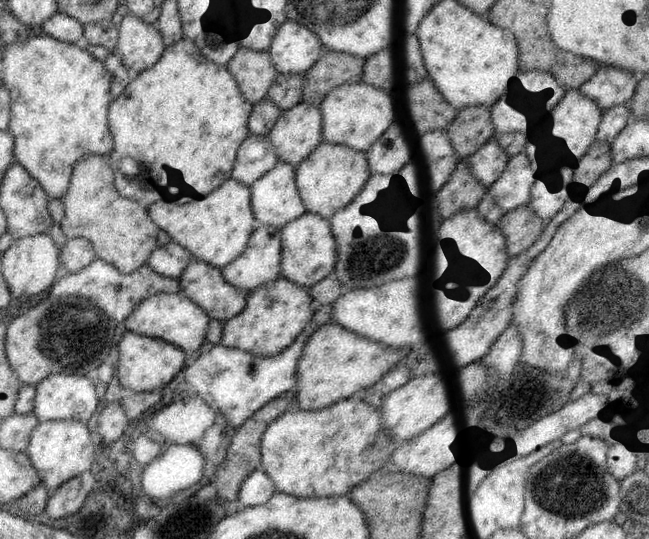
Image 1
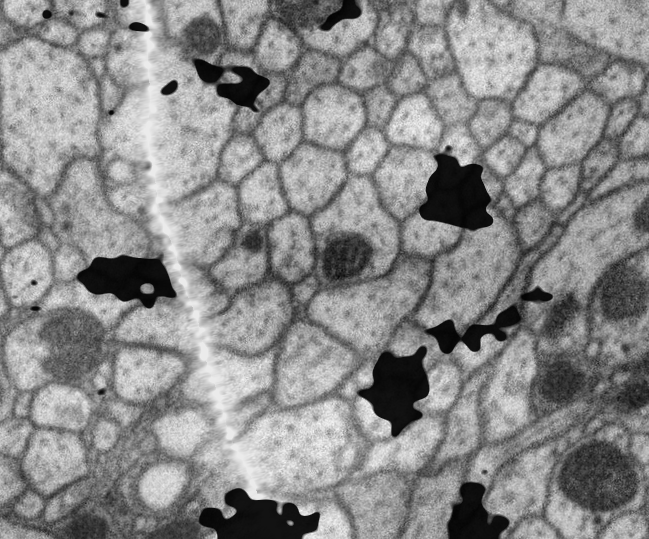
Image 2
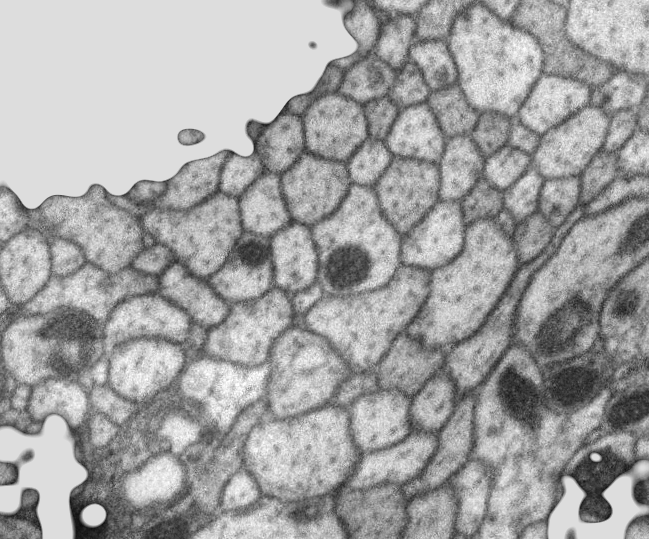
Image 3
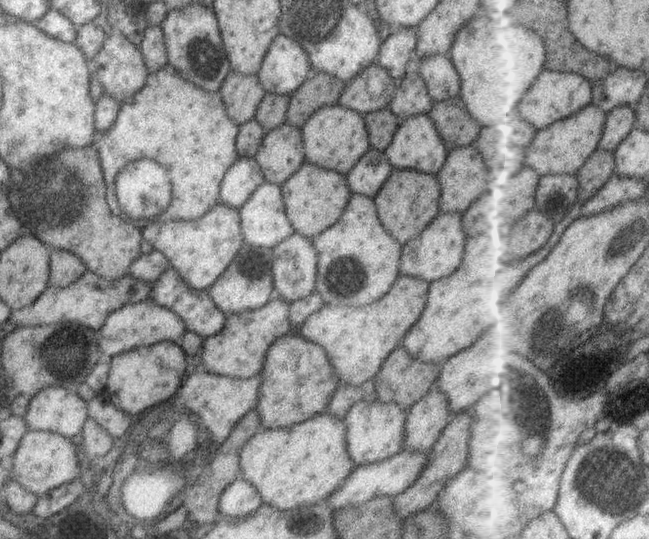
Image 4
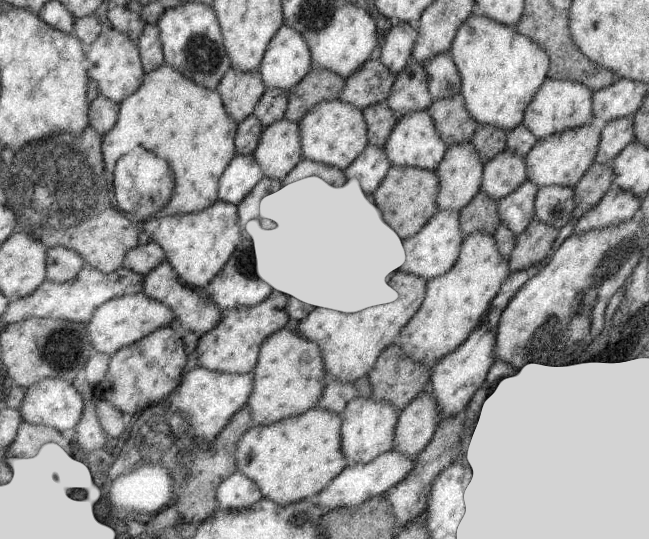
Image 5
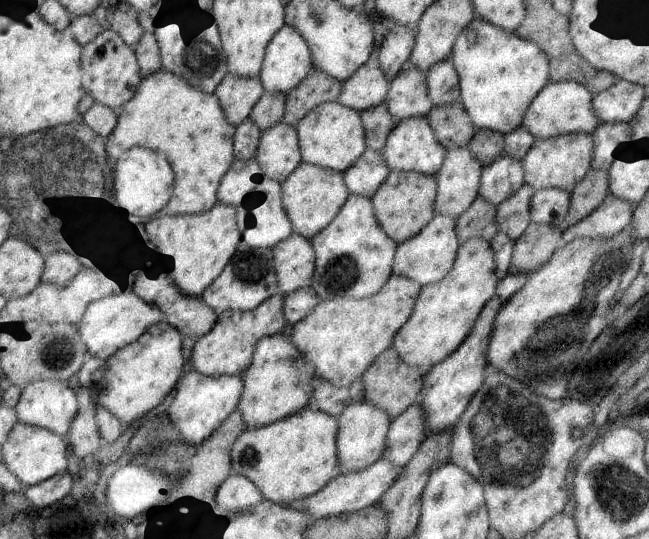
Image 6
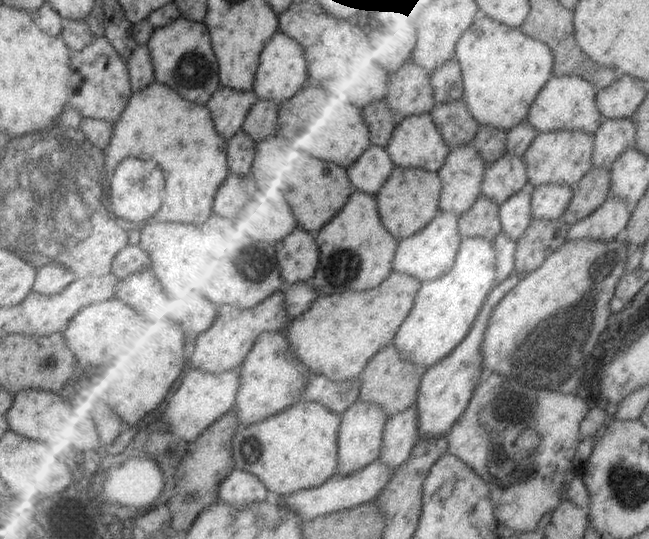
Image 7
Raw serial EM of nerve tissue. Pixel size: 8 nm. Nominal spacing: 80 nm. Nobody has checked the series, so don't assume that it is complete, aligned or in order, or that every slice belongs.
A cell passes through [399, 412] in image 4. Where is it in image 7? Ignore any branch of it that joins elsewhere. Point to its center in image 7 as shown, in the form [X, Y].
[360, 437]

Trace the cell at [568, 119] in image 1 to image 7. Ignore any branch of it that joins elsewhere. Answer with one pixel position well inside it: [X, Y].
[562, 158]

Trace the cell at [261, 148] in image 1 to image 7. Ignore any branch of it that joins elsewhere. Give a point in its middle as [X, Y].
[236, 189]

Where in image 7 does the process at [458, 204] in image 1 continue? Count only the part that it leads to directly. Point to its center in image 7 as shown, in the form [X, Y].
[483, 220]

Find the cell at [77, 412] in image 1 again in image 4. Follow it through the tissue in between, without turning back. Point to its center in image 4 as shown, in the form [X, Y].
[58, 410]

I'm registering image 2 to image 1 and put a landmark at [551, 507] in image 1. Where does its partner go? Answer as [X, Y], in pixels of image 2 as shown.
[573, 495]

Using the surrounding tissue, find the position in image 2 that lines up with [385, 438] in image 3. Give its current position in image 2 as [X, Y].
[383, 431]

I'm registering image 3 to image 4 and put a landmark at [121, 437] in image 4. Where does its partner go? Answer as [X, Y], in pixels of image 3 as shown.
[121, 430]

